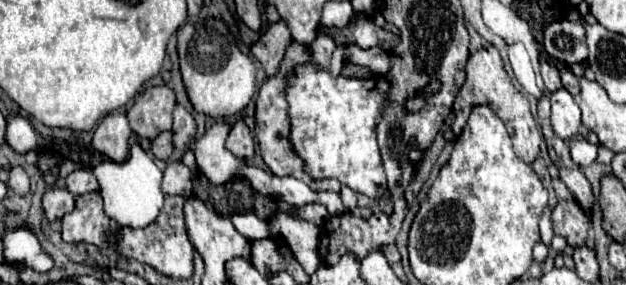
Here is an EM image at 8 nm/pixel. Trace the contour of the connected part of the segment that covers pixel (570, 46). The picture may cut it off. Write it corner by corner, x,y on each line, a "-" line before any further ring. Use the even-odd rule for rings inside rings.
569,20
553,22
545,28
545,50
553,58
561,58
567,64
581,64
587,60
585,28
583,24
573,24

